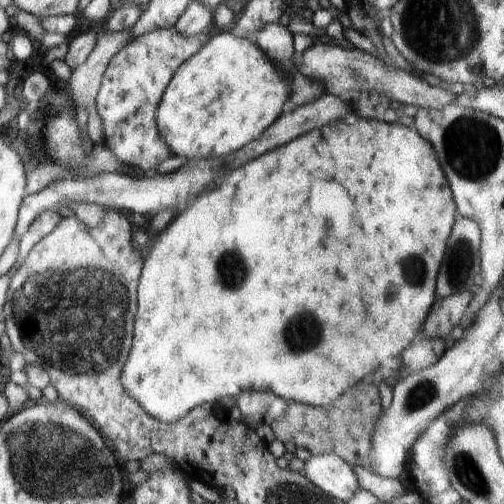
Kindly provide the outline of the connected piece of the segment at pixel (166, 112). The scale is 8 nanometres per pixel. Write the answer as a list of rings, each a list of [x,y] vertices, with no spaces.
[[[218,32],[205,45],[190,64],[181,64],[182,72],[173,76],[174,84],[165,88],[157,109],[162,140],[170,152],[186,160],[218,159],[257,139],[281,115],[292,89],[290,80],[283,78],[257,43],[236,32]]]

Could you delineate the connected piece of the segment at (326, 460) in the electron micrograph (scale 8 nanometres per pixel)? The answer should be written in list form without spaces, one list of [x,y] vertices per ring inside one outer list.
[[[332,453],[311,455],[304,463],[305,476],[326,494],[346,503],[360,488],[354,467]]]

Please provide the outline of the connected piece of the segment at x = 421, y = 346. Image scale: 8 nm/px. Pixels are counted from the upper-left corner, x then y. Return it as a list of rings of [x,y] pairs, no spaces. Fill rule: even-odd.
[[[424,340],[418,341],[418,344],[412,344],[402,352],[403,364],[410,372],[418,372],[425,368],[434,366],[447,349],[444,340]]]

